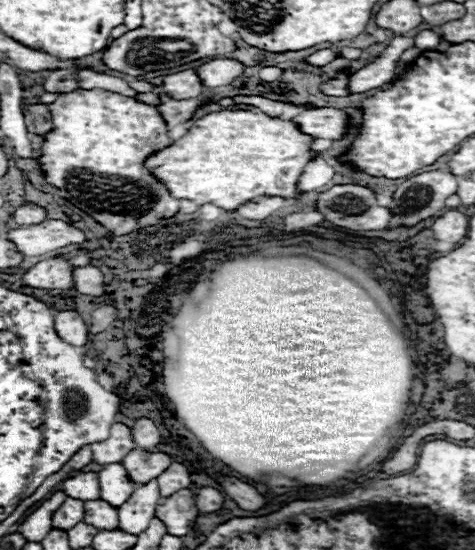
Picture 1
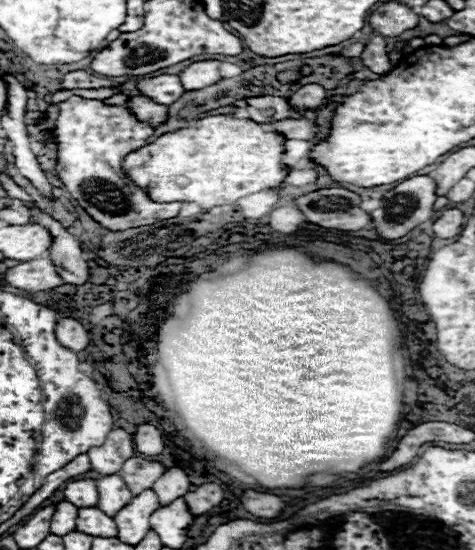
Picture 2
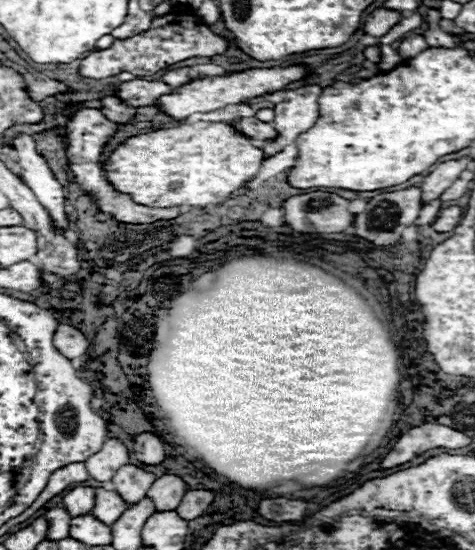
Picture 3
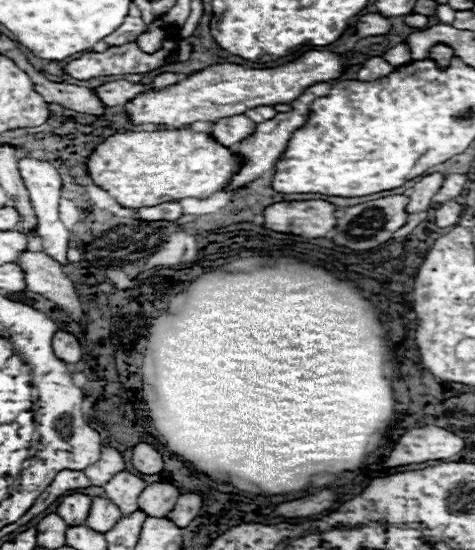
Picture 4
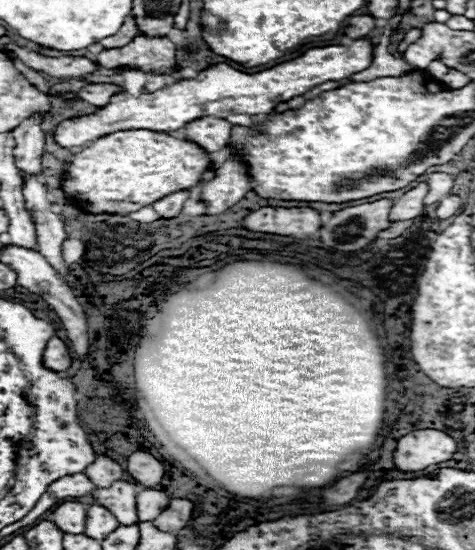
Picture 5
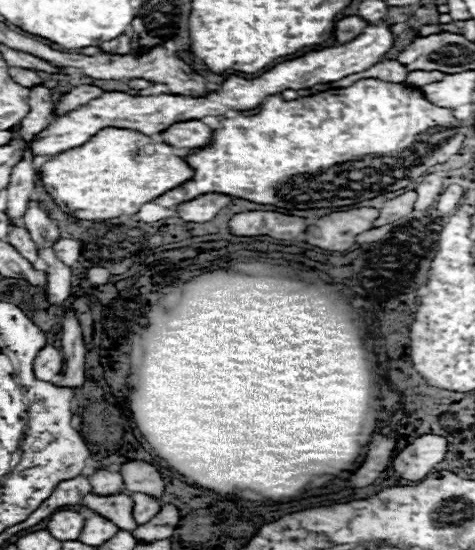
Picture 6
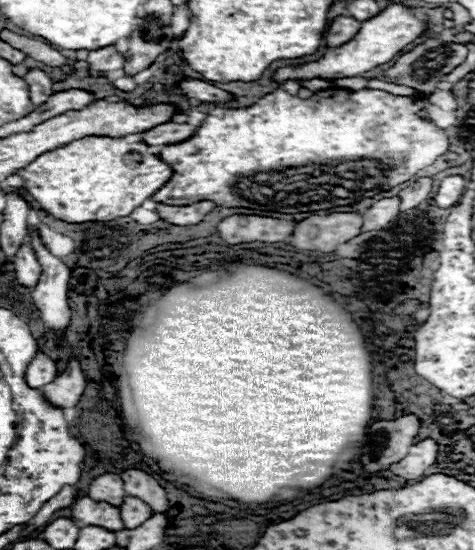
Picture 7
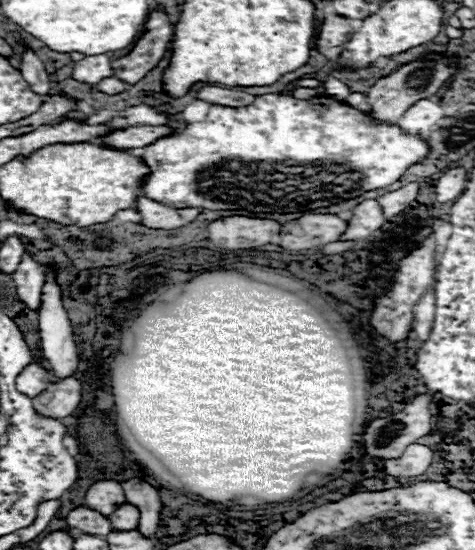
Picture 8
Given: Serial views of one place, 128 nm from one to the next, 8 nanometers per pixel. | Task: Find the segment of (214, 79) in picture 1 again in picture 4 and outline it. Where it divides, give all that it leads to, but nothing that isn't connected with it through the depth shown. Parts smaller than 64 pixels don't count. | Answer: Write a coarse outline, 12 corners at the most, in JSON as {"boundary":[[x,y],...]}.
{"boundary":[[158,74],[152,80],[152,88],[160,90],[178,82],[176,74]]}

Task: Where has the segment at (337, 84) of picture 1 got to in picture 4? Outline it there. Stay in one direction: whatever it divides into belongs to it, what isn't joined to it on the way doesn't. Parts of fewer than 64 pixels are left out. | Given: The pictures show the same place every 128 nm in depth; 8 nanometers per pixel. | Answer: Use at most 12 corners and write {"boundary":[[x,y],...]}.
{"boundary":[[332,82],[306,88],[292,112],[258,124],[234,146],[244,160],[224,190],[242,188],[274,166]]}

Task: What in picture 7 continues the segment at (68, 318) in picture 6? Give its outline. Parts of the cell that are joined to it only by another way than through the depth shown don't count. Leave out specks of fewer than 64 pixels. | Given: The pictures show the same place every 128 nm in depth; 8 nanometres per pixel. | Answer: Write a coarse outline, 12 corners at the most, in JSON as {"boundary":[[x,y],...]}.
{"boundary":[[76,360],[42,386],[46,402],[66,410],[78,404],[86,380]]}

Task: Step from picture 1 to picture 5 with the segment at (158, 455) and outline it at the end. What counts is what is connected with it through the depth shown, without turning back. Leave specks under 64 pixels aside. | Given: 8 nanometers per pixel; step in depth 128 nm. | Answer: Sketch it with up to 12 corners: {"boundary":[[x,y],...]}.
{"boundary":[[118,480],[92,490],[122,526],[138,522],[138,484]]}

